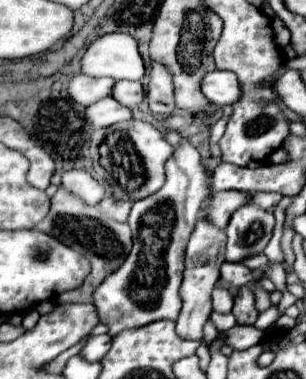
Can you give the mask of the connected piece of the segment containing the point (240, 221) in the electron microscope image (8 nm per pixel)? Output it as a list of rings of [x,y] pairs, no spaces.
[[[243,205],[237,209],[225,229],[227,233],[227,261],[241,263],[243,259],[261,253],[275,227],[275,217],[271,211],[261,209],[259,205]]]

